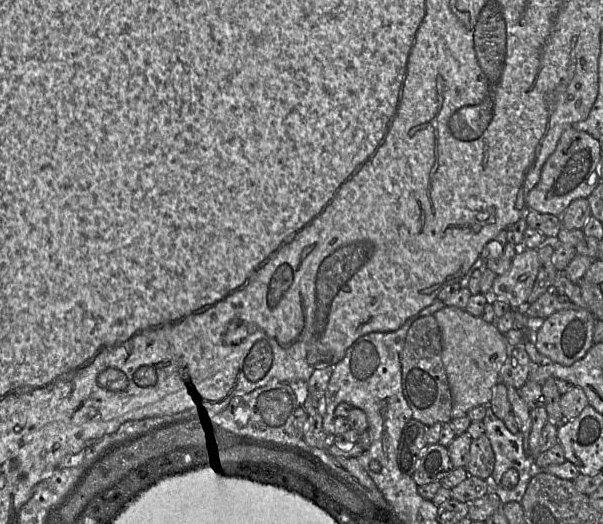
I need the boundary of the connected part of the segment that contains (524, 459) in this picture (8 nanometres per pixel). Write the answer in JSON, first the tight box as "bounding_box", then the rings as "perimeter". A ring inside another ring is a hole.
{"bounding_box":[482,405,542,504],"perimeter":[[[489,405],[486,406],[486,414],[482,422],[484,425],[484,434],[488,437],[495,455],[495,465],[489,481],[489,491],[495,492],[499,496],[502,504],[508,502],[520,503],[530,479],[538,472],[541,472],[542,469],[539,469],[535,465],[534,458],[531,455],[525,453],[523,447],[523,434],[521,432],[510,432],[505,425],[504,419],[501,420],[496,417]],[[509,469],[515,469],[519,475],[519,482],[516,487],[512,489],[507,489],[500,485],[502,475]]]}

